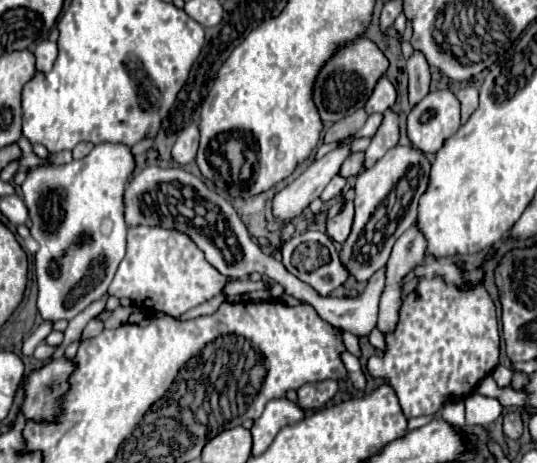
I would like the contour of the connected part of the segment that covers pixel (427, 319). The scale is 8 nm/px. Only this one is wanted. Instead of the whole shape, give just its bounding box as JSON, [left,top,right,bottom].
[368,278,500,418]

